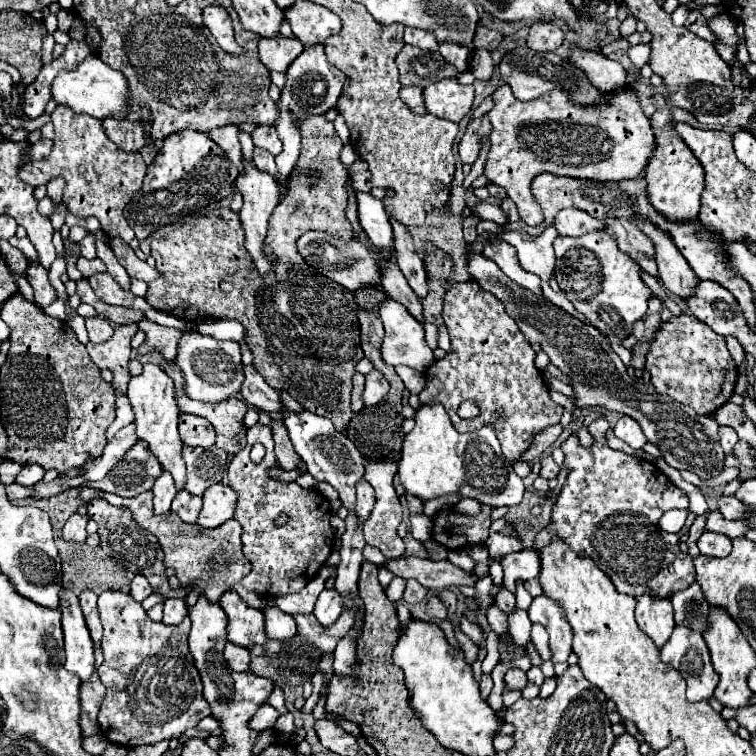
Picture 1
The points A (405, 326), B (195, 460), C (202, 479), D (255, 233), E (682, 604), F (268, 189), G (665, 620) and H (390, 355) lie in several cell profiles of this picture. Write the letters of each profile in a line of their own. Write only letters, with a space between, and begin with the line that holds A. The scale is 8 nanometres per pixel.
A H
B C
D F
E
G

